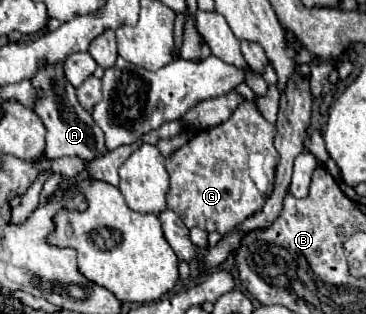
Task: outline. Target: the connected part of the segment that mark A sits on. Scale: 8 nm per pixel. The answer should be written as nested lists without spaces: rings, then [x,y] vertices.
[[[62,64],[58,68],[42,68],[38,76],[34,76],[32,84],[40,88],[44,94],[36,100],[34,112],[42,118],[46,126],[46,158],[60,158],[60,156],[78,156],[84,162],[90,162],[94,158],[102,158],[108,154],[104,144],[104,132],[94,124],[90,112],[84,110],[76,100],[74,86],[64,78]]]

